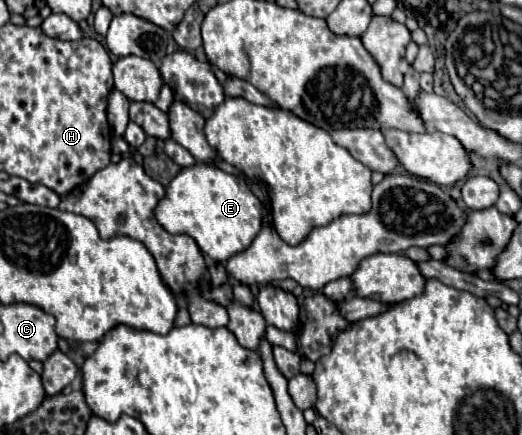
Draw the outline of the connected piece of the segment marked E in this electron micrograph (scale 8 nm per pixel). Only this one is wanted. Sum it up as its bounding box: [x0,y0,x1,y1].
[154,163,262,263]

